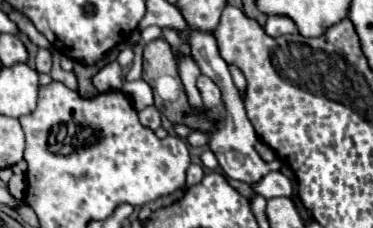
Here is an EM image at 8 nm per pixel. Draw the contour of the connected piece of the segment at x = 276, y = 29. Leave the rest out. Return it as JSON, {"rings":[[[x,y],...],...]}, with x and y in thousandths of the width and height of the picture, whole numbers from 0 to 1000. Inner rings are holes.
{"rings":[[[724,70],[708,105],[708,140],[729,167],[740,158],[756,158],[756,149],[783,149],[794,140],[794,114],[783,105],[783,88],[761,79],[761,70]]]}

